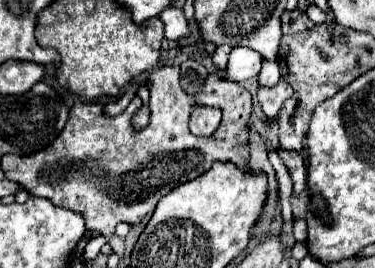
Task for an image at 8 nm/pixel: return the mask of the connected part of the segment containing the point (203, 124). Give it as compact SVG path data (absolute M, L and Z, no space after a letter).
M195 106L189 118L189 130L195 136L211 136L221 122L221 114L215 108Z

